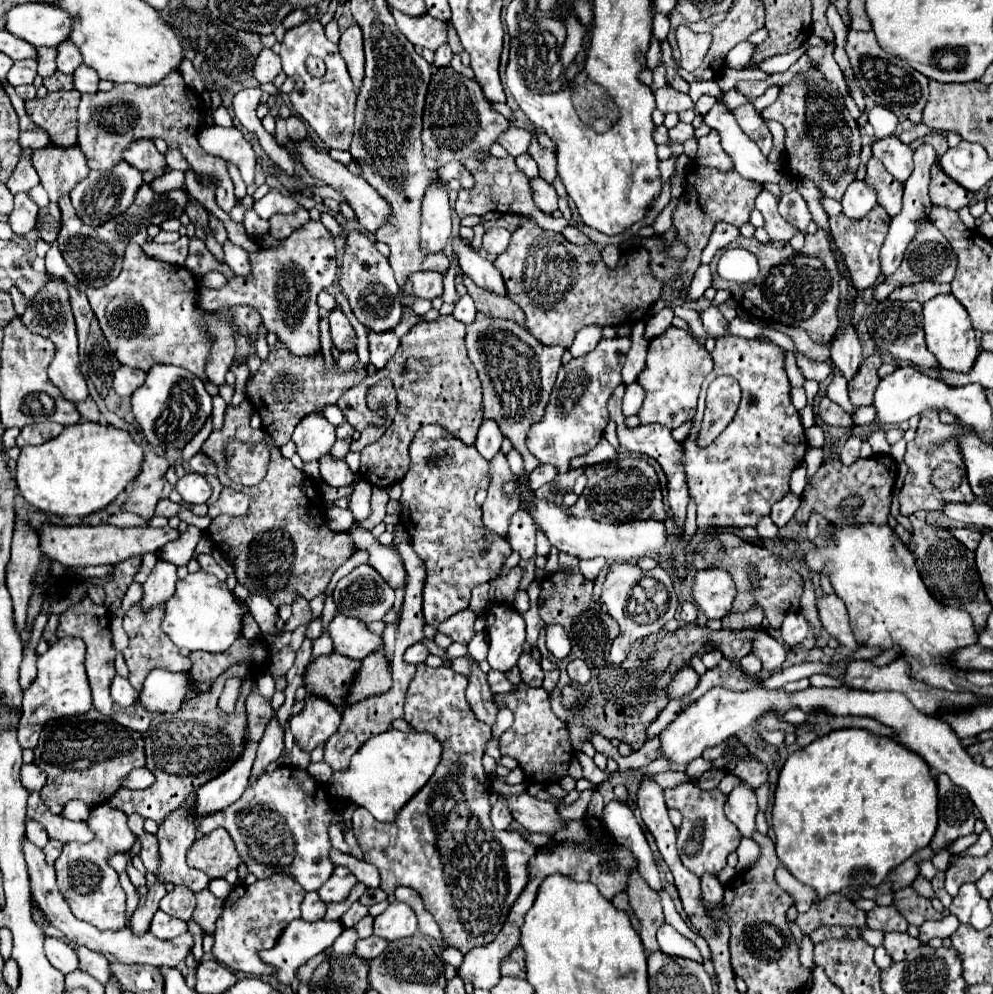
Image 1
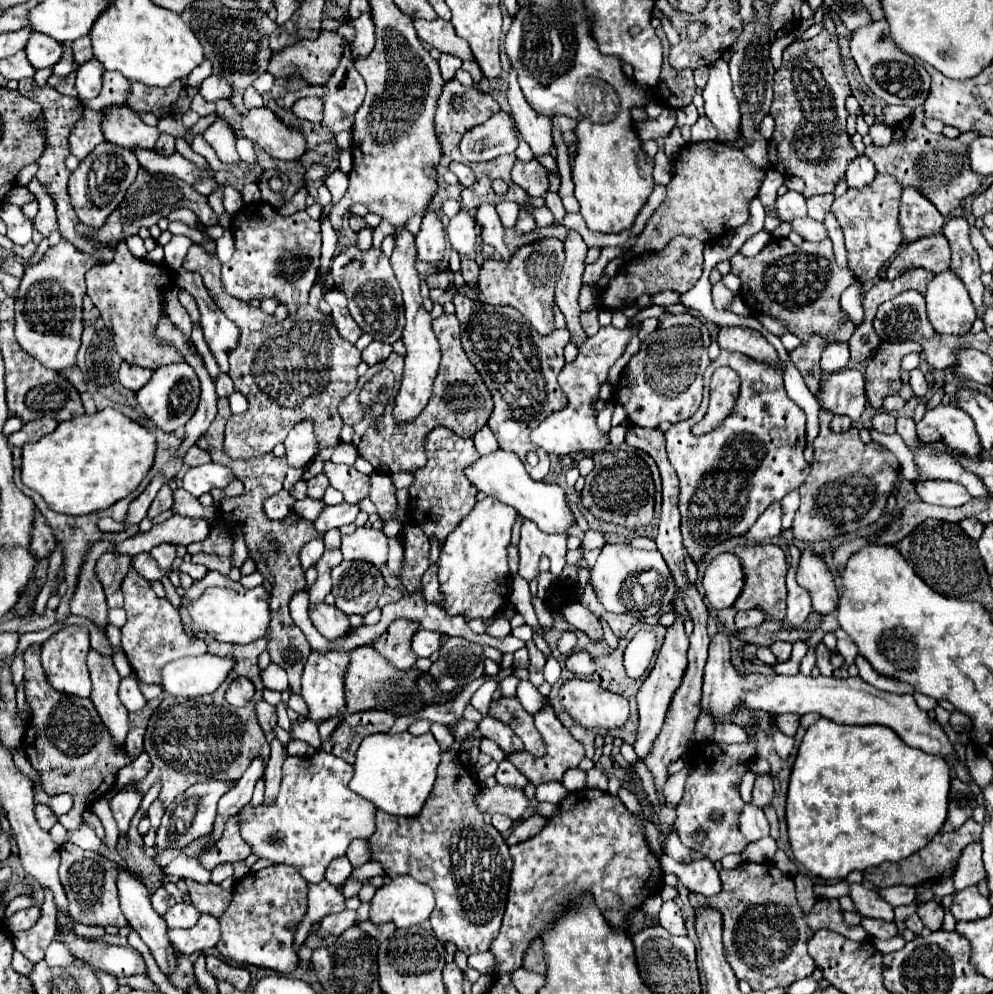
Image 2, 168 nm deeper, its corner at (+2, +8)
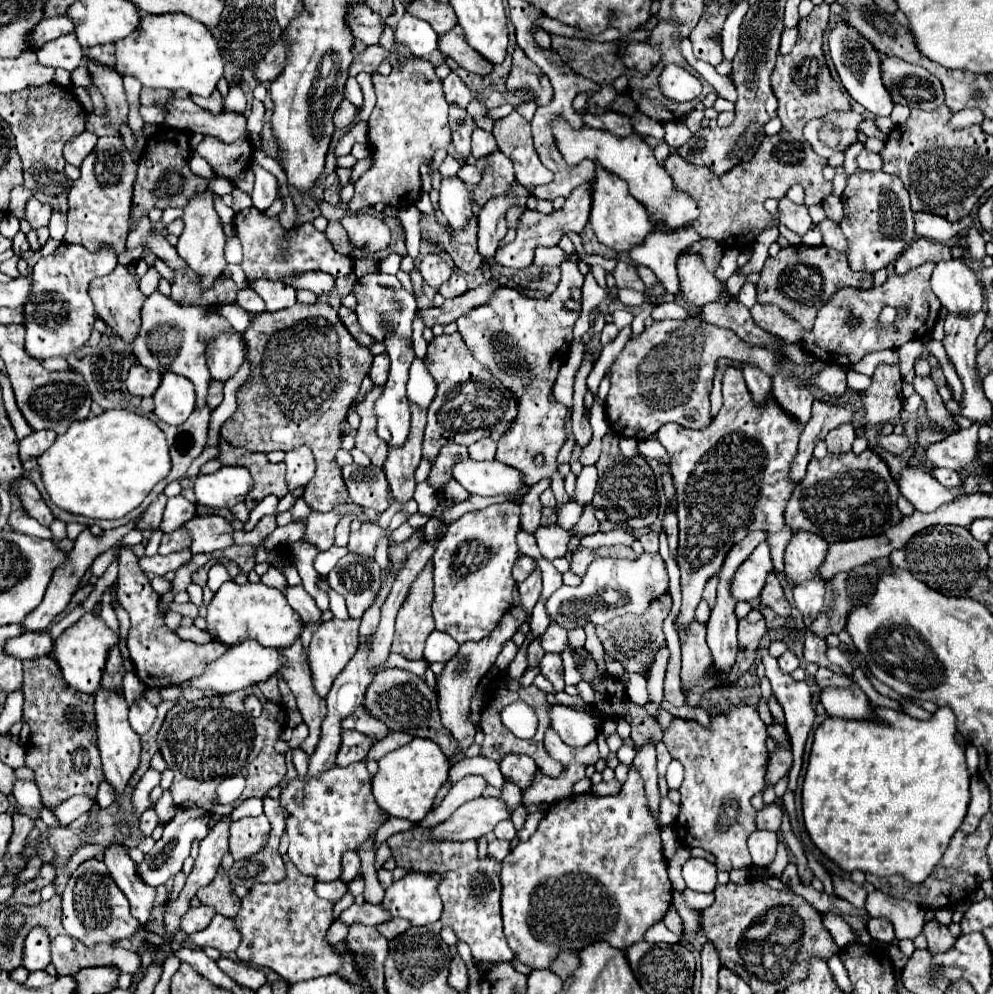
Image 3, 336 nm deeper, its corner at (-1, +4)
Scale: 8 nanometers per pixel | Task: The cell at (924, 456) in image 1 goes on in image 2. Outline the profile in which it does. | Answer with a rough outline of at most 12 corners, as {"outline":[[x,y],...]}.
{"outline":[[920,369],[910,371],[910,387],[918,399],[926,397],[928,383]]}

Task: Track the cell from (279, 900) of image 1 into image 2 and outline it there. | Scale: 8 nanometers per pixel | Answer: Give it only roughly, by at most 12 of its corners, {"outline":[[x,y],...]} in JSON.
{"outline":[[290,865],[234,883],[216,951],[288,975],[308,883]]}

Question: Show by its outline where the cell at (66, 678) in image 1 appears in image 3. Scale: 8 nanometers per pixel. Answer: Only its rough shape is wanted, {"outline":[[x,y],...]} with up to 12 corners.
{"outline":[[85,613],[55,639],[67,685],[95,693],[119,643],[101,615]]}

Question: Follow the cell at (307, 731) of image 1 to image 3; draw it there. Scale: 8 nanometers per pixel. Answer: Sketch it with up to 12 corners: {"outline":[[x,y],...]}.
{"outline":[[331,619],[313,633],[309,665],[325,697],[357,651],[359,619]]}

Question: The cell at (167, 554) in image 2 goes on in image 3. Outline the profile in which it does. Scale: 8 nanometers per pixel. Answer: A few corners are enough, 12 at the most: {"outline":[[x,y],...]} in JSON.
{"outline":[[185,527],[165,533],[159,553],[167,555],[191,545]]}

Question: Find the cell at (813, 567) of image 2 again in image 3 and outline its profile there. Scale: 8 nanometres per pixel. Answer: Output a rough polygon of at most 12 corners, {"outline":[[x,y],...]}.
{"outline":[[797,531],[785,547],[793,581],[819,579],[827,541]]}

